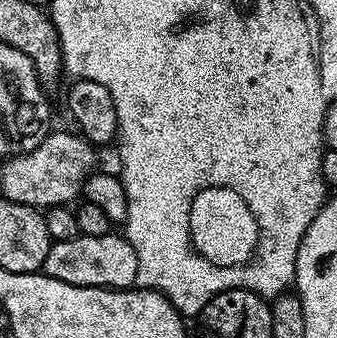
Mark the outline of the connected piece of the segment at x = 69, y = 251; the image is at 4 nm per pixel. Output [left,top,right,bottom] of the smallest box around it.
[42,231,137,290]

